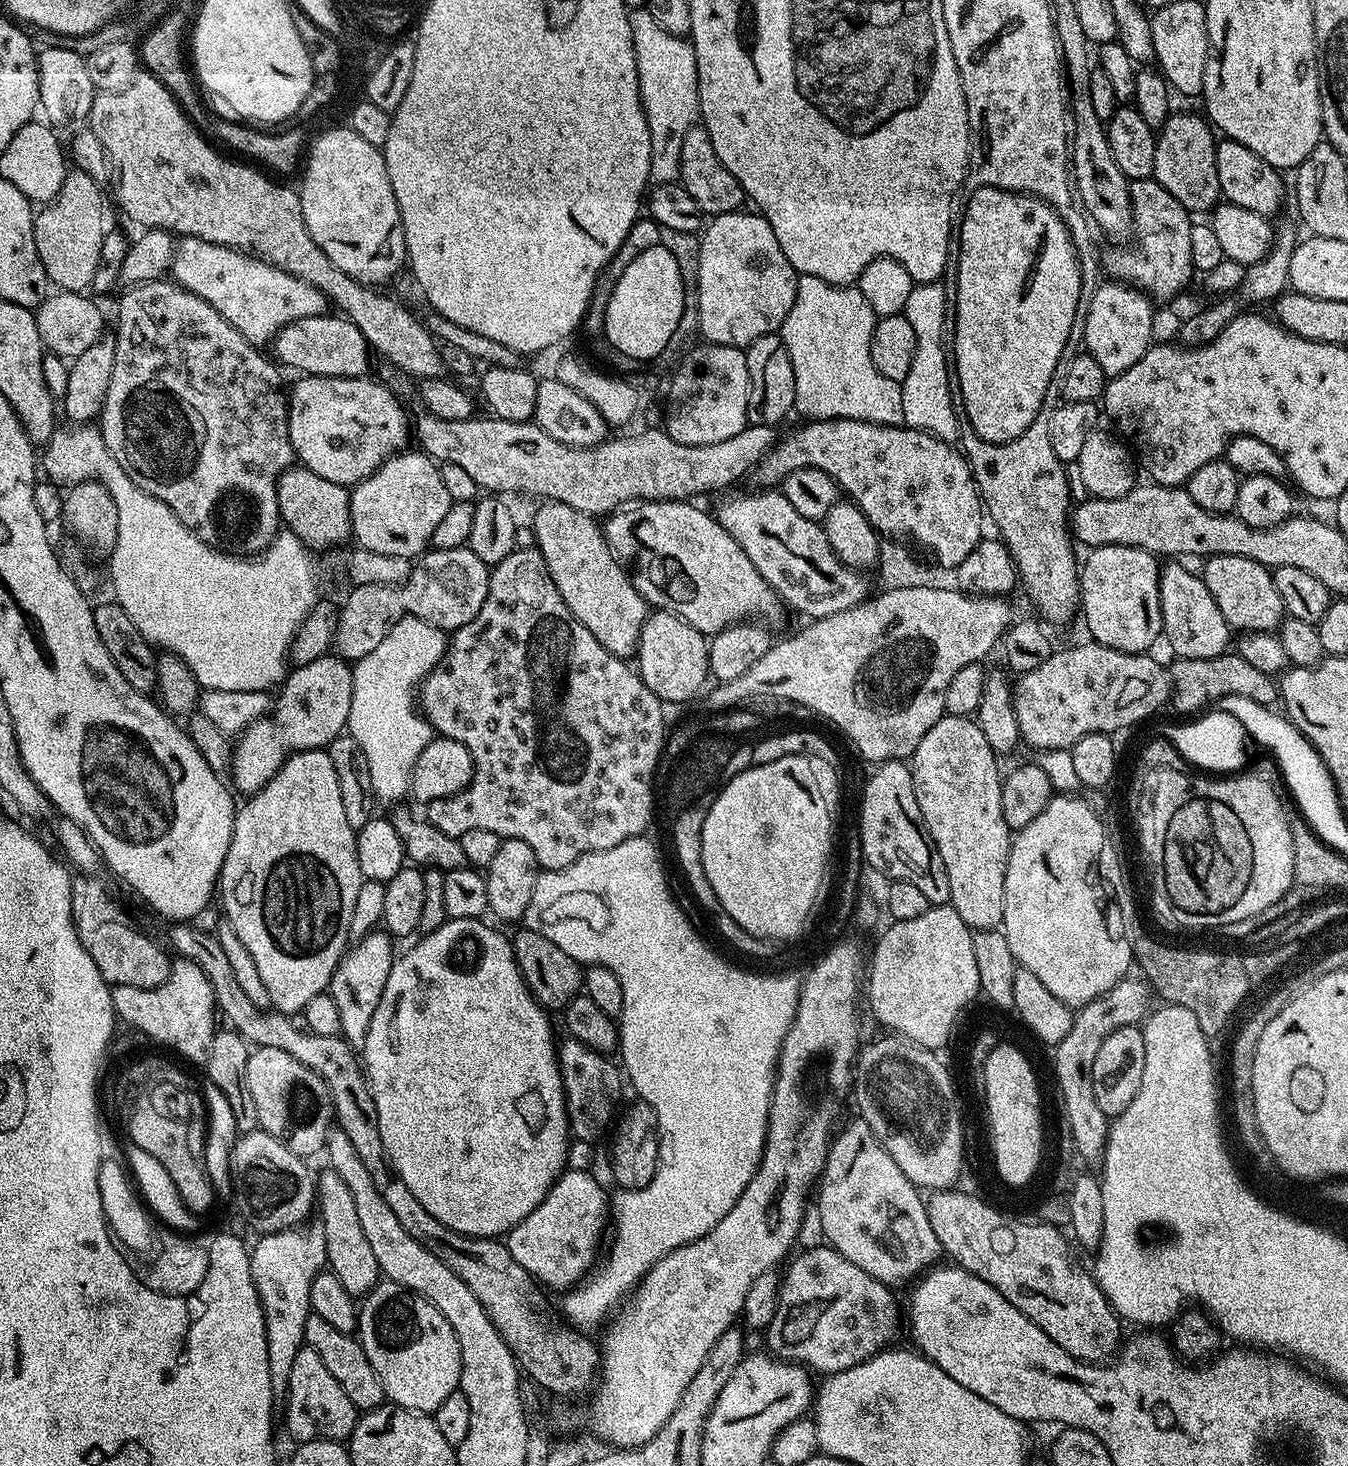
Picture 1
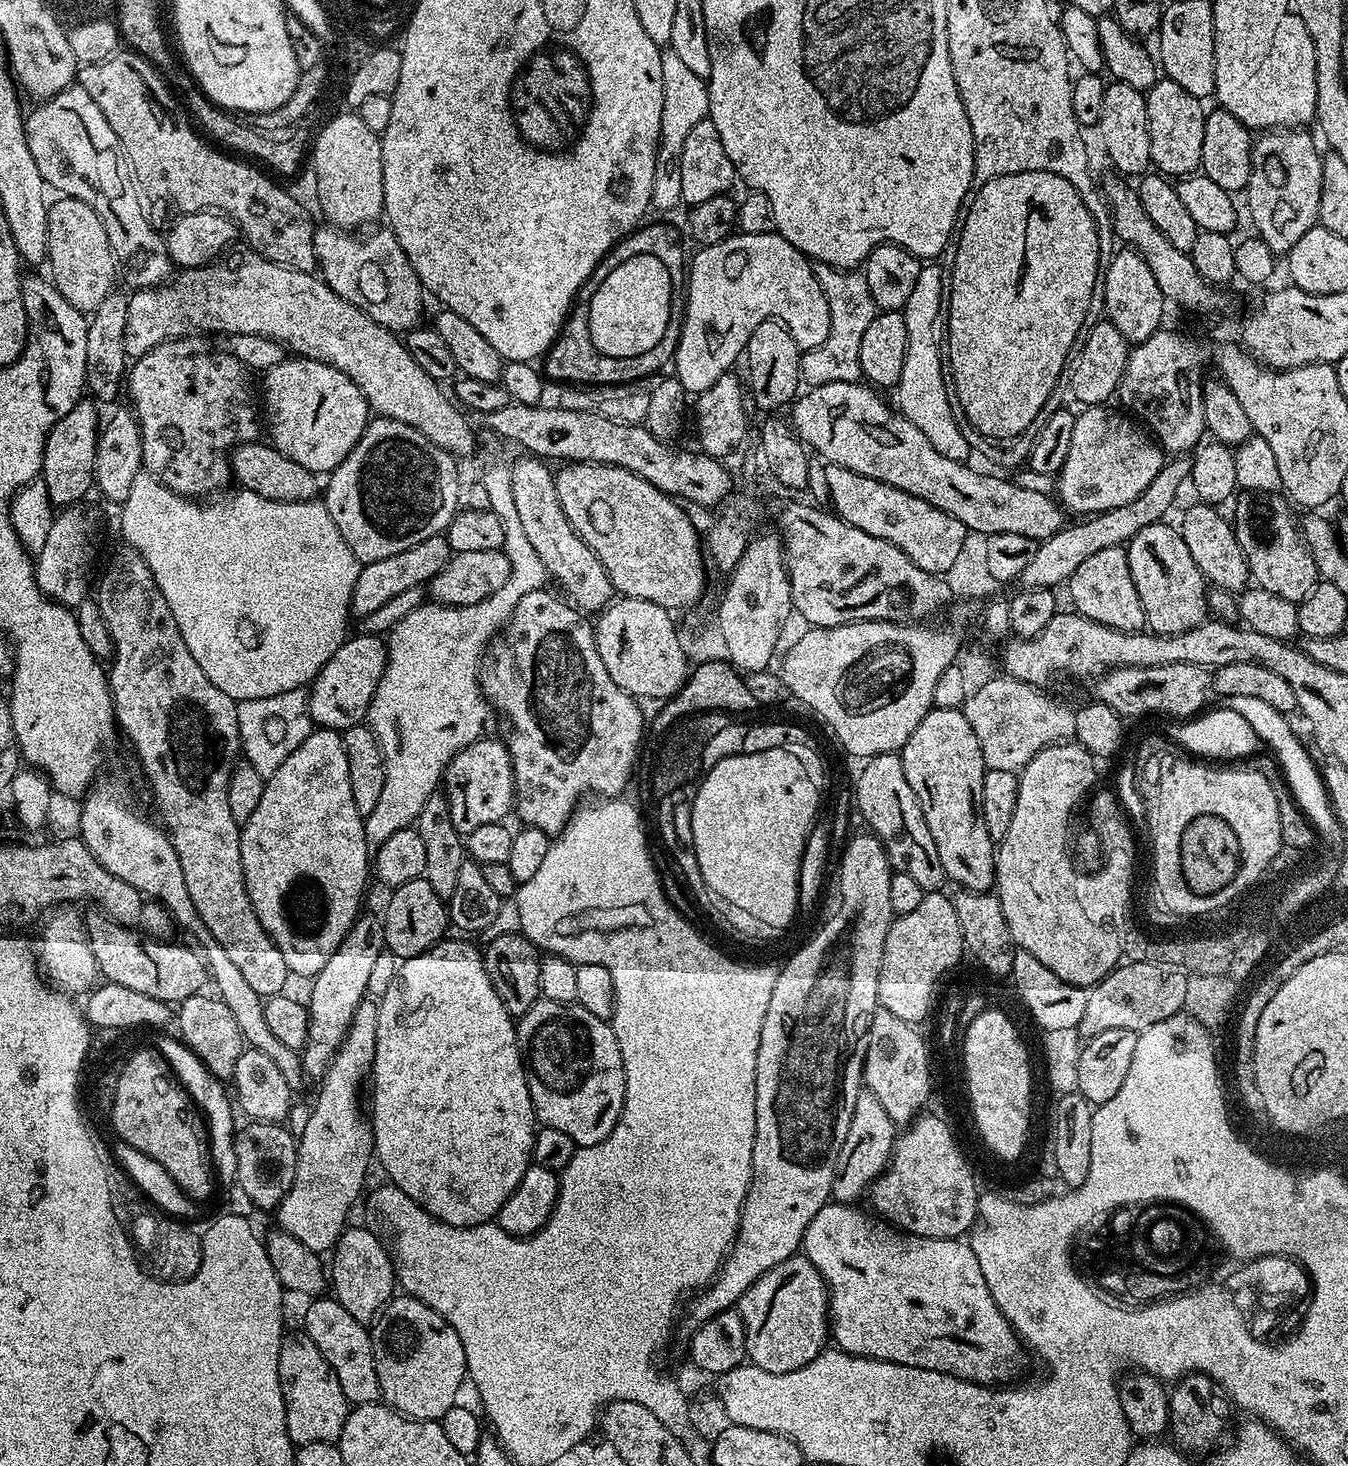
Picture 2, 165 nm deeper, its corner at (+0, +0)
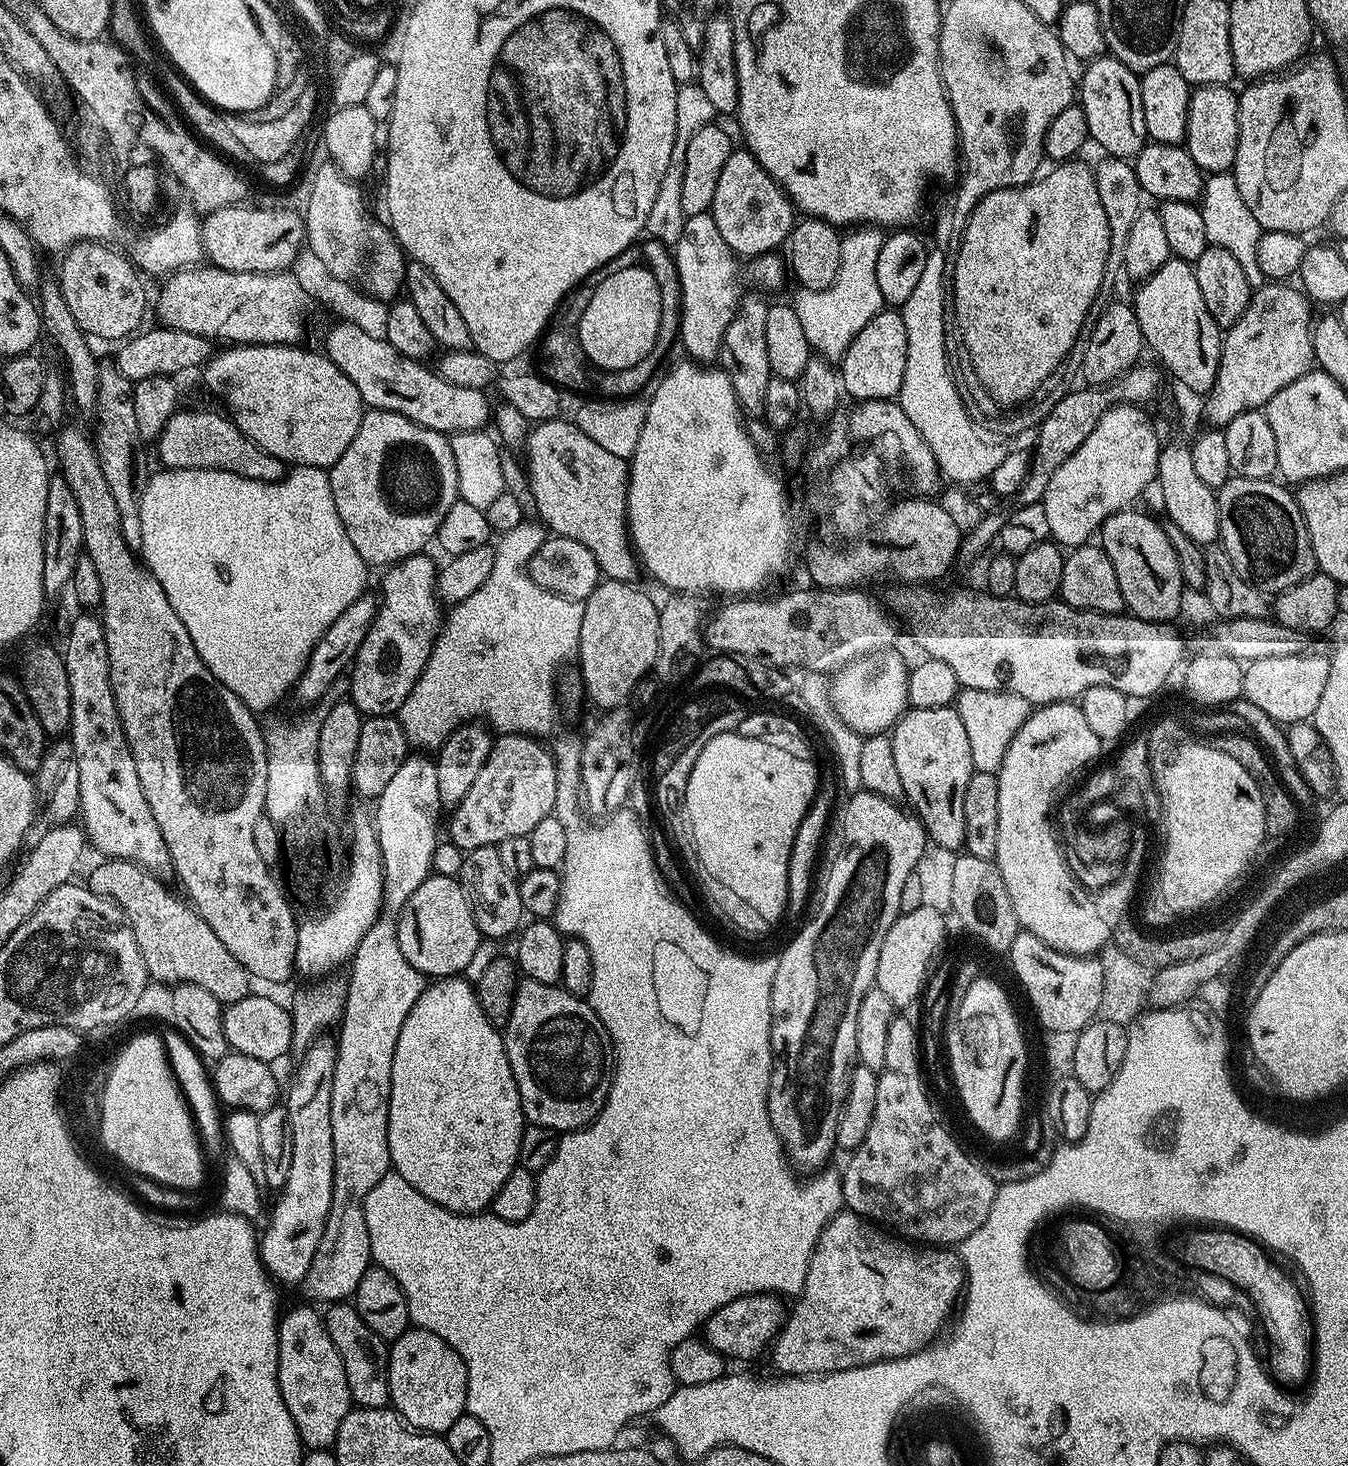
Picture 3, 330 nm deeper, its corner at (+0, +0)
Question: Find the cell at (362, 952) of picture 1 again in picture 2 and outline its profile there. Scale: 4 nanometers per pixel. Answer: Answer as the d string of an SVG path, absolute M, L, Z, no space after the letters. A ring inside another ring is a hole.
M365 998L357 1008L353 1020L349 1024L348 1033L337 1050L336 1056L328 1071L324 1073L320 1084L320 1097L304 1124L304 1129L298 1132L296 1145L296 1173L292 1188L284 1197L279 1208L275 1209L275 1223L284 1232L294 1234L302 1246L310 1246L310 1250L328 1254L335 1249L340 1241L340 1233L349 1223L348 1211L356 1204L360 1191L364 1188L364 1175L368 1172L368 1159L374 1156L372 1129L366 1119L366 1112L360 1109L360 1087L365 1087L372 1071L374 1054L376 1053L376 1035L378 1034L379 1003L375 999Z

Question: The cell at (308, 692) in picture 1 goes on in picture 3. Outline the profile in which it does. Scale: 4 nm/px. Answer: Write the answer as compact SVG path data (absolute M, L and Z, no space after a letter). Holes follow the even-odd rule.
M417 554L400 560L387 569L384 581L378 591L378 607L376 617L366 634L366 638L358 646L356 656L350 665L352 681L348 684L347 695L352 704L365 717L390 716L399 713L402 702L414 690L422 670L432 653L436 635L442 627L441 601L437 597L436 580L438 564L428 557L428 554Z

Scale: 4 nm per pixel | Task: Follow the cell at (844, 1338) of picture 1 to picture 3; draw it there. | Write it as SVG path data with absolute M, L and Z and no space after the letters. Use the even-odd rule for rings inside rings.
M756 1292L752 1296L734 1298L734 1302L726 1302L710 1318L704 1322L702 1339L721 1356L732 1360L752 1360L769 1351L776 1335L784 1326L786 1304L779 1295L771 1292Z

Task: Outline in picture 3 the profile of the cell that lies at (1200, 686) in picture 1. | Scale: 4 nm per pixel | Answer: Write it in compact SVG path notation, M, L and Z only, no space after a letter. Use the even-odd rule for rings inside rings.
M1305 650L1298 654L1286 654L1284 658L1258 658L1247 661L1244 670L1243 699L1258 706L1270 719L1281 726L1303 724L1311 721L1322 690L1326 690L1326 678L1330 678L1331 659L1325 656L1311 656Z

